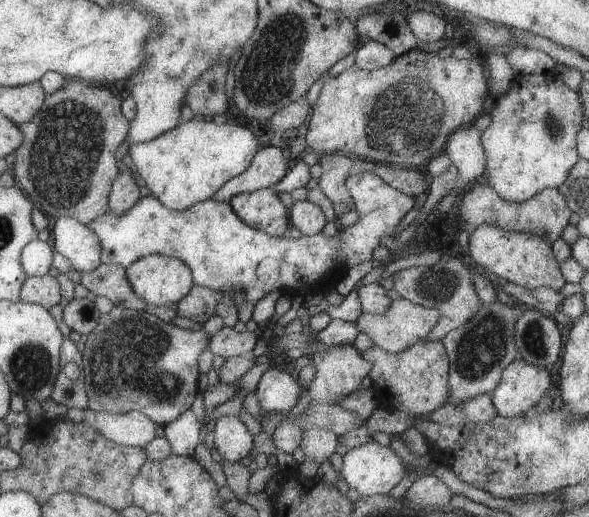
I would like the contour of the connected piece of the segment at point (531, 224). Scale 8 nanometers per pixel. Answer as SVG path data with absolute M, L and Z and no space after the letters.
M473 183L467 193L463 194L459 214L470 228L480 224L493 225L506 231L530 232L551 243L561 235L568 223L569 213L565 199L553 187L540 190L525 202L515 204L503 200L489 184Z

